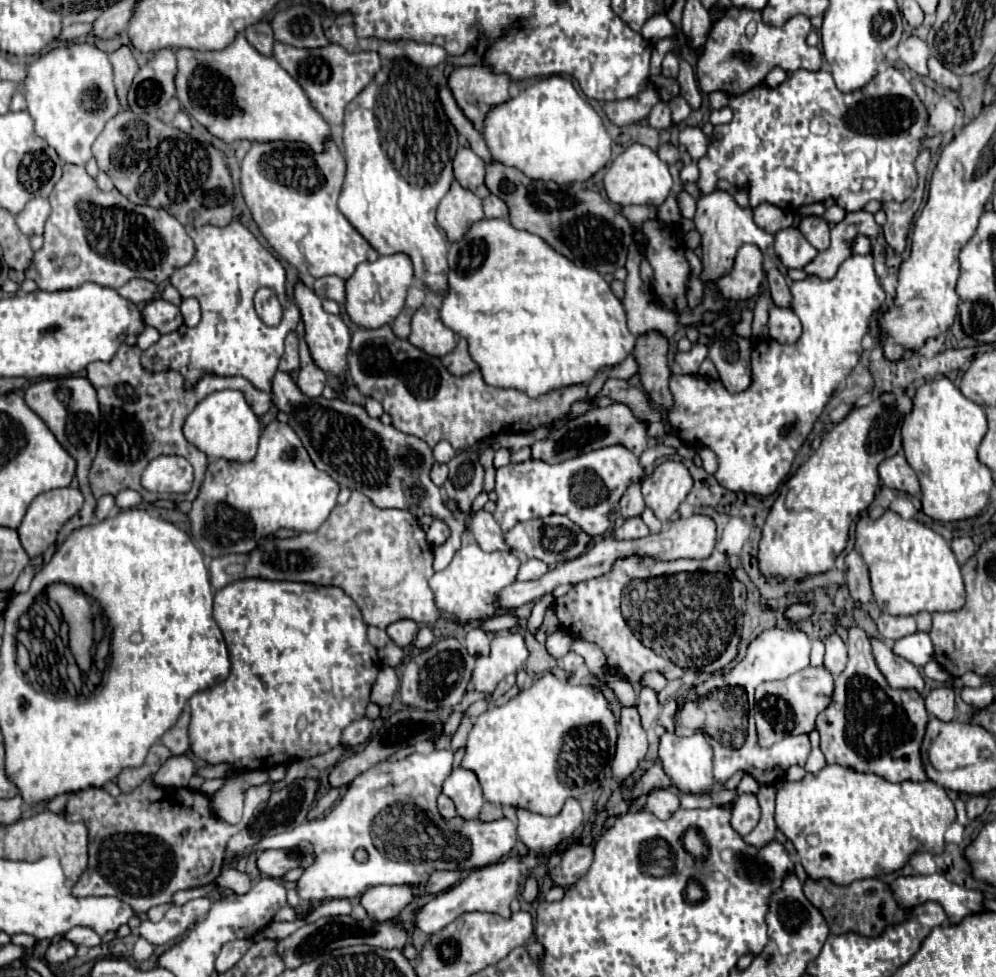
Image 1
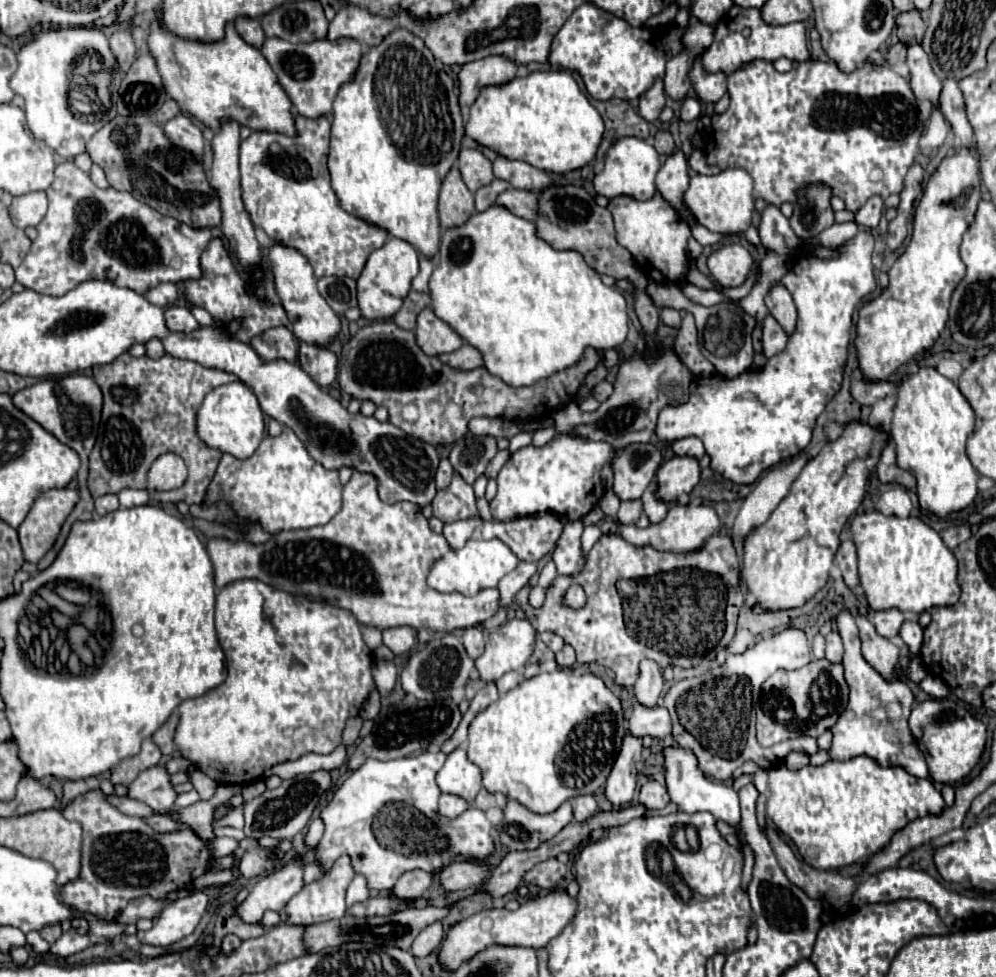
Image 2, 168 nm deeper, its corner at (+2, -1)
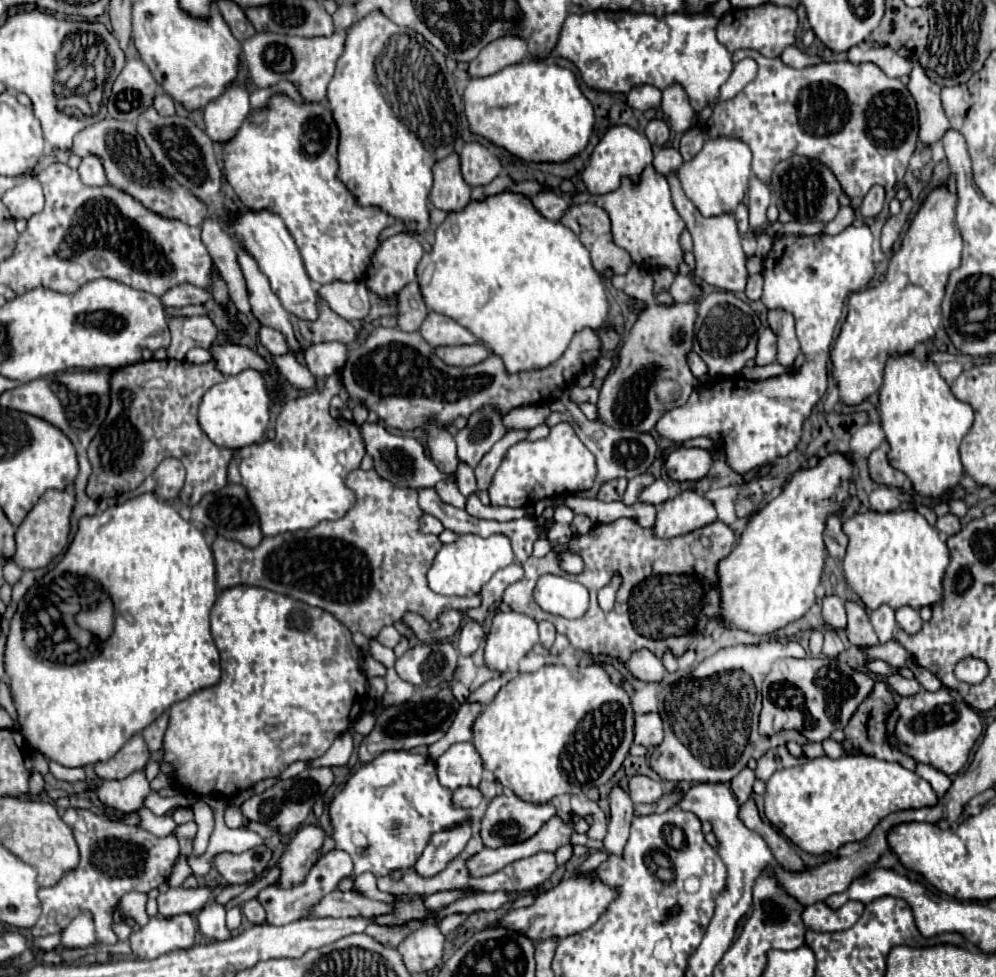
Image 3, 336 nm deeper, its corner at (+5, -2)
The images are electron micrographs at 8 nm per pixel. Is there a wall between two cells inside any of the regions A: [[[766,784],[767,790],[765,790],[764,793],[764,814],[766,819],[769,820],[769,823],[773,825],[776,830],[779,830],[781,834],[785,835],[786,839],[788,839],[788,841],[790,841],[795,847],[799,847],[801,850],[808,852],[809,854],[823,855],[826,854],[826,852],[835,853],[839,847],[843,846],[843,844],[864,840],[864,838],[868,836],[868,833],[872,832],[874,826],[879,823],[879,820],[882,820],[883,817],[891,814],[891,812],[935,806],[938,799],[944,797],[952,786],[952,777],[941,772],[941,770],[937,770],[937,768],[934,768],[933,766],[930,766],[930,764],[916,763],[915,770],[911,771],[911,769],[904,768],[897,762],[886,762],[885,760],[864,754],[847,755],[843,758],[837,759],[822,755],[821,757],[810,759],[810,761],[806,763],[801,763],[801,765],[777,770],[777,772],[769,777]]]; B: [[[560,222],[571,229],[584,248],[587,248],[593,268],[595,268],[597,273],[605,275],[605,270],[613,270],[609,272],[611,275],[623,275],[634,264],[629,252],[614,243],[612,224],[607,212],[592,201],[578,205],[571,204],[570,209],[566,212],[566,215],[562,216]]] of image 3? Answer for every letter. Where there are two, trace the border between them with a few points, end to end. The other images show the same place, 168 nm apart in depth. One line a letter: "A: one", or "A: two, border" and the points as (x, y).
A: two, border (913, 771), (918, 773), (932, 787), (938, 798)
B: one

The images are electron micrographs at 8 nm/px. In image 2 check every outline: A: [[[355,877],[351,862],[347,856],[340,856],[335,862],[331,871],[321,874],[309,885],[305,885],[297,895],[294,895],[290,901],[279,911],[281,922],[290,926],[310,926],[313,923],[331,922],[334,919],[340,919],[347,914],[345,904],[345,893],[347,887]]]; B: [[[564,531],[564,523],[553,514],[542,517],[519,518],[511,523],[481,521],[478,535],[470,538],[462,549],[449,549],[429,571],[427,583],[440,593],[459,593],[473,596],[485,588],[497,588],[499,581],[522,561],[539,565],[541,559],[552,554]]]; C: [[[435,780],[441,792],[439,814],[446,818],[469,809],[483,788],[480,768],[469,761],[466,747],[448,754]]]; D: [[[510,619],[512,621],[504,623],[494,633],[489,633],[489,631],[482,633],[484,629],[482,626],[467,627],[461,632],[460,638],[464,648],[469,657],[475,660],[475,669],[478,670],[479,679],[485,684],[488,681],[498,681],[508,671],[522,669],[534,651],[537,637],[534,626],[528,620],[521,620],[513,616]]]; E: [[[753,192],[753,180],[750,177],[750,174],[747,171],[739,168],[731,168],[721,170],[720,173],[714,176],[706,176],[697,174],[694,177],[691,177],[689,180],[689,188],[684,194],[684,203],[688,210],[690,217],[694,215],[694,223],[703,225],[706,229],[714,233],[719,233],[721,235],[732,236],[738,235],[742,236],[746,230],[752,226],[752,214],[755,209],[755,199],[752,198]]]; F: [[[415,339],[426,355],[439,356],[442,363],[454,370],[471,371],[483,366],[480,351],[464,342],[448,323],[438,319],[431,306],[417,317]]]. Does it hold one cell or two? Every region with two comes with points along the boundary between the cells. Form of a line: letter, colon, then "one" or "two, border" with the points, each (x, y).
A: one
B: two, border (478, 536), (484, 539), (499, 538), (521, 561)
C: two, border (441, 794), (455, 794), (463, 798), (470, 805)
D: two, border (486, 633), (484, 648), (474, 659)
E: one
F: two, border (465, 342), (455, 350), (438, 355)

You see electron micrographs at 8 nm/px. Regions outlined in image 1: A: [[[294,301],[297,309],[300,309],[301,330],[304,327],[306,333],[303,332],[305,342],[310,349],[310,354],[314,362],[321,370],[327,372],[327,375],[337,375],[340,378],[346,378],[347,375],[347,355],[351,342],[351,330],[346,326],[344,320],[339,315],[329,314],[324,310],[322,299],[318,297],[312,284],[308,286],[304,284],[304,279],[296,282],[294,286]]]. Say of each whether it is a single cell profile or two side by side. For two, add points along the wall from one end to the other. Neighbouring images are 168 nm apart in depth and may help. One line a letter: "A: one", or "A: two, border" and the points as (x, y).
A: one

